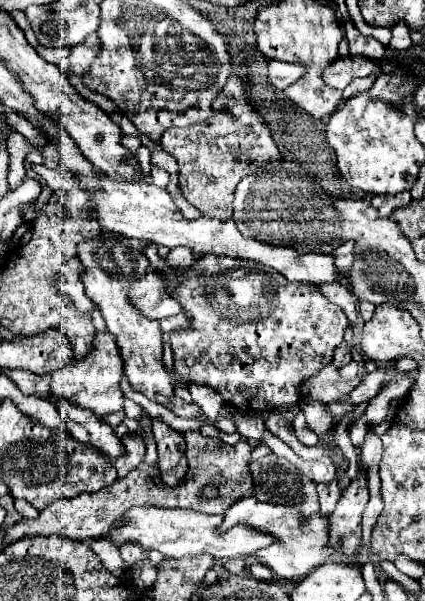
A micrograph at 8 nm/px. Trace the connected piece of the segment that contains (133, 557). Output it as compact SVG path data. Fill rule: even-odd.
M126 545L126 549L120 549L120 553L122 559L130 563L130 567L134 567L142 559L142 549L138 549L138 545Z

